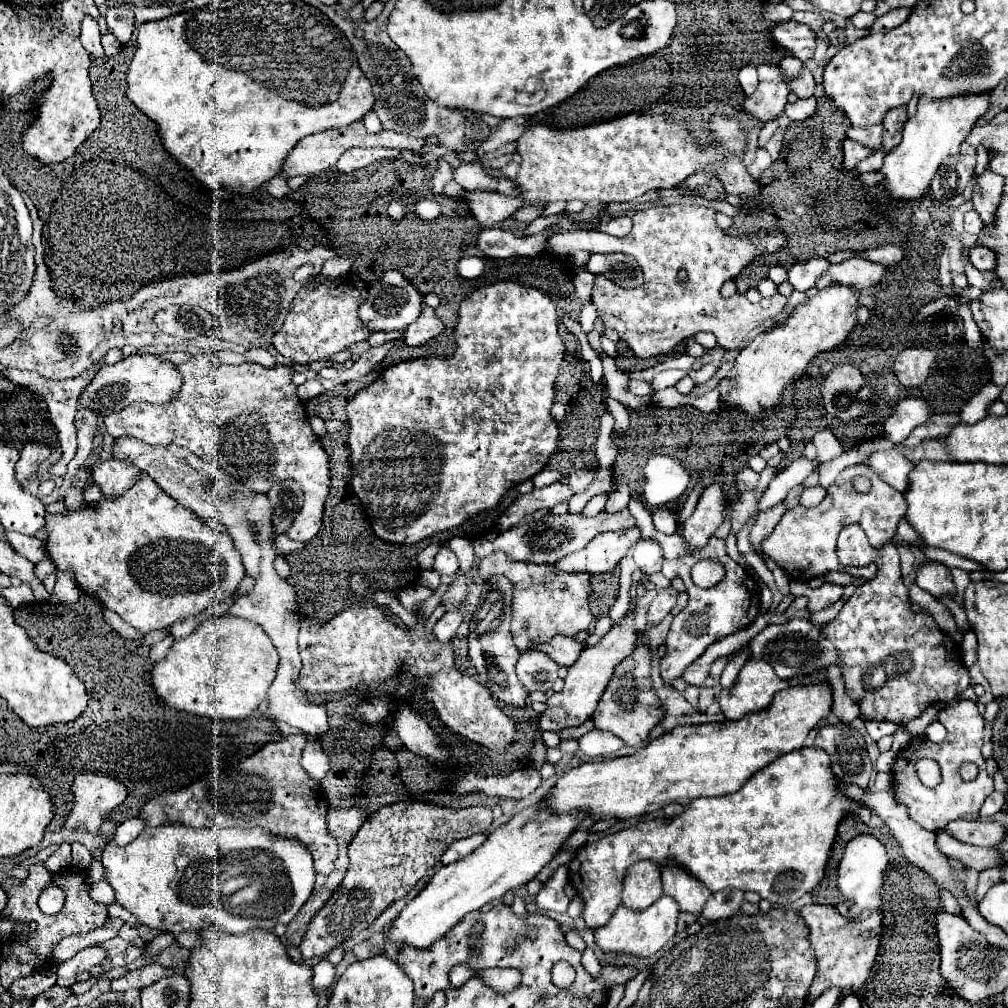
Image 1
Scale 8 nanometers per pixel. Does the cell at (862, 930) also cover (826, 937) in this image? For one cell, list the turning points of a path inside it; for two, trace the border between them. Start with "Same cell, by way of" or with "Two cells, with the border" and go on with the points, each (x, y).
Same cell, by way of (845, 931)

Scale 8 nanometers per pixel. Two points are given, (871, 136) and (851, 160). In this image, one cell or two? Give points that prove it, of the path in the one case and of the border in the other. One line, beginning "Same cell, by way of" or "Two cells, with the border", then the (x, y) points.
Two cells, with the border (847, 138), (850, 138), (851, 140), (856, 140), (857, 142), (861, 142), (861, 144), (864, 144), (865, 146), (870, 146), (874, 151)

